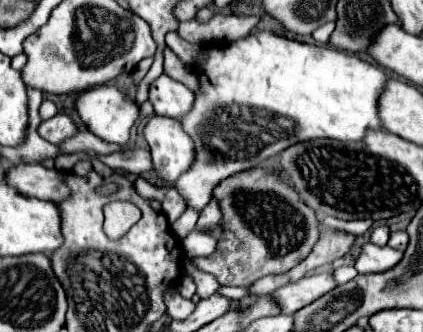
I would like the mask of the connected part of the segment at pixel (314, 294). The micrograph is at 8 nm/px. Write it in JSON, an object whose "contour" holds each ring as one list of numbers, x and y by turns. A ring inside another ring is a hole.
{"contour":[[328,272,312,274,298,282,292,282,292,284,286,284,286,286,274,290,272,298,278,304,280,312,294,314,300,308,314,302,316,298,320,298,322,294,326,294,328,290,332,290,334,286,336,286,336,282,334,282,332,274,328,274]]}

